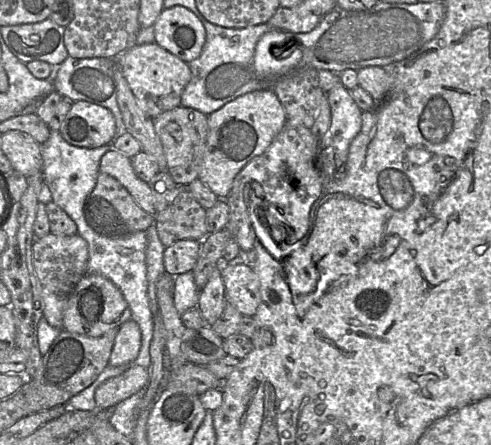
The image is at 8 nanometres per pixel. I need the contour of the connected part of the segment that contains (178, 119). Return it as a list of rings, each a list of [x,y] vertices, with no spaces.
[[[179,106],[153,119],[167,159],[167,171],[178,185],[190,184],[199,177],[206,149],[208,115],[188,107]]]

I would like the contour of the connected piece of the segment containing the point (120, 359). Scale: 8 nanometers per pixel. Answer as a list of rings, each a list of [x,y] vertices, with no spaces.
[[[132,319],[124,322],[118,329],[109,358],[109,365],[131,364],[138,356],[141,347],[141,331]]]

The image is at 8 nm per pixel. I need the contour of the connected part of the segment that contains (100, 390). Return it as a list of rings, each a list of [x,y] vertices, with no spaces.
[[[134,365],[118,376],[107,379],[95,391],[95,402],[100,409],[113,409],[117,404],[142,390],[149,369]]]

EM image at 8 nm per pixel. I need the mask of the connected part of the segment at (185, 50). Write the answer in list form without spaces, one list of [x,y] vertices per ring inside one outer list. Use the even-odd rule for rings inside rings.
[[[186,7],[163,9],[153,24],[155,42],[189,63],[198,58],[206,40],[206,32],[199,19]]]

